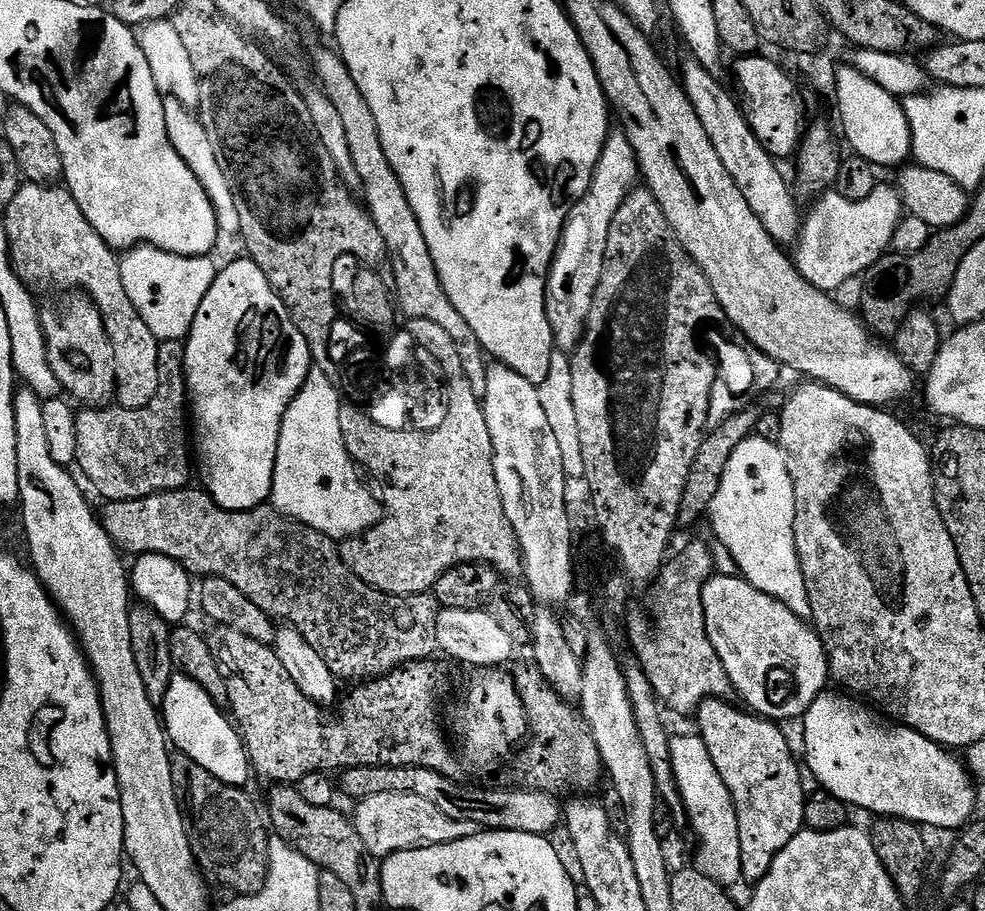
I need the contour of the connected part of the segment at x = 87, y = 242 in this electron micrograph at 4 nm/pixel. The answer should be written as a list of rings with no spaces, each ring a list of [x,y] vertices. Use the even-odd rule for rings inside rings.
[[[21,183],[8,212],[2,216],[8,235],[12,269],[29,286],[53,284],[91,296],[104,319],[116,355],[116,396],[119,407],[145,408],[160,388],[160,346],[122,284],[117,253],[82,214],[64,186]]]

